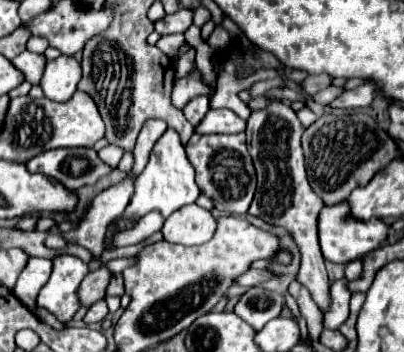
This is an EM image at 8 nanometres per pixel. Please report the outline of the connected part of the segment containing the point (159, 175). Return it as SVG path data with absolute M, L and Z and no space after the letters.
M166 129L166 133L156 141L156 145L154 145L154 149L150 153L150 161L148 161L146 169L138 175L134 185L136 185L136 193L130 199L126 211L108 225L108 231L106 231L106 245L108 245L108 249L114 249L110 243L112 243L114 235L120 231L118 229L118 221L120 219L124 219L124 221L138 221L138 219L142 219L150 211L160 211L162 217L168 217L176 209L180 209L184 205L190 205L190 203L194 203L200 197L200 187L194 181L194 167L188 161L184 145L182 145L182 141L180 141L180 137L178 137L178 133L174 129Z

